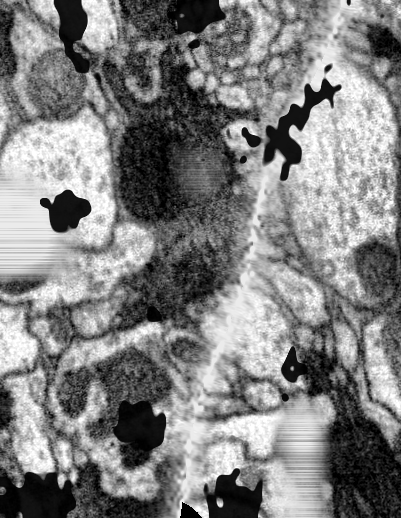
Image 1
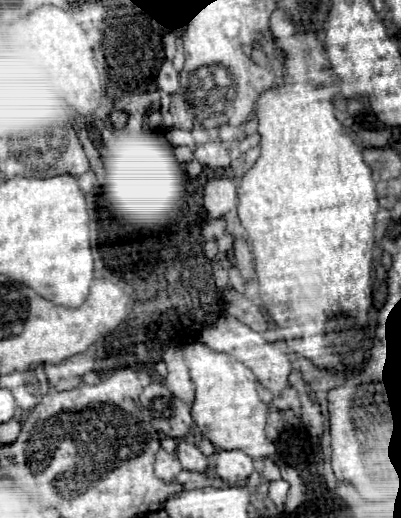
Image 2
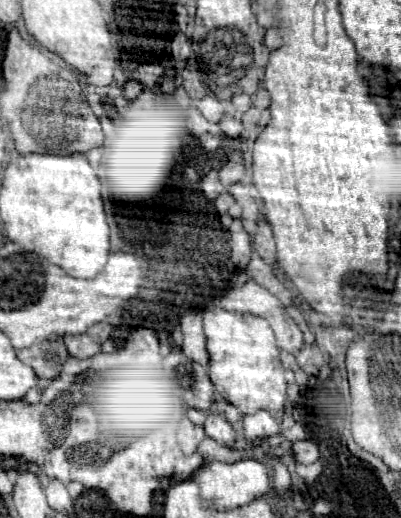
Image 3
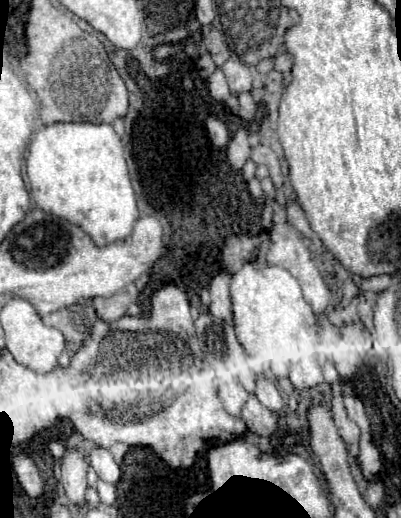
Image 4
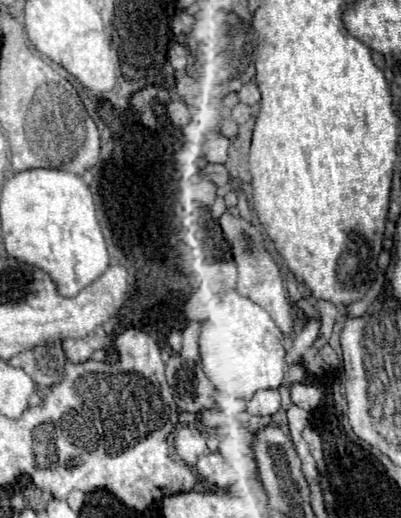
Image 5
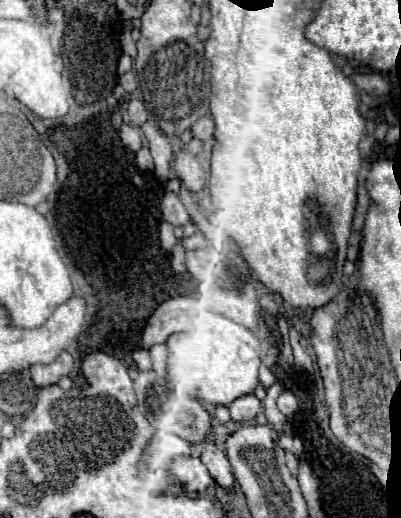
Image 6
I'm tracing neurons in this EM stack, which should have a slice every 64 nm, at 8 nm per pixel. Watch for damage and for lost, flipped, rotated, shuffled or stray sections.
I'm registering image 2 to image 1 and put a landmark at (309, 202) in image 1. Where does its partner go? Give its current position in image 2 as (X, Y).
(283, 276)

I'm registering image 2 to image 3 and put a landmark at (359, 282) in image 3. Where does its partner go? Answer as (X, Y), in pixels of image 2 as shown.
(340, 318)

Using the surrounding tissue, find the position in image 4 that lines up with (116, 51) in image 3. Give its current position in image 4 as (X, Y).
(142, 14)

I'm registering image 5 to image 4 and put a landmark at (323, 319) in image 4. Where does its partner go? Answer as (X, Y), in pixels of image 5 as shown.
(291, 350)

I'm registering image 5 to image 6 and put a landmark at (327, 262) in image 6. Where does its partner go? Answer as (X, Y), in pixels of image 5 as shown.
(357, 256)

